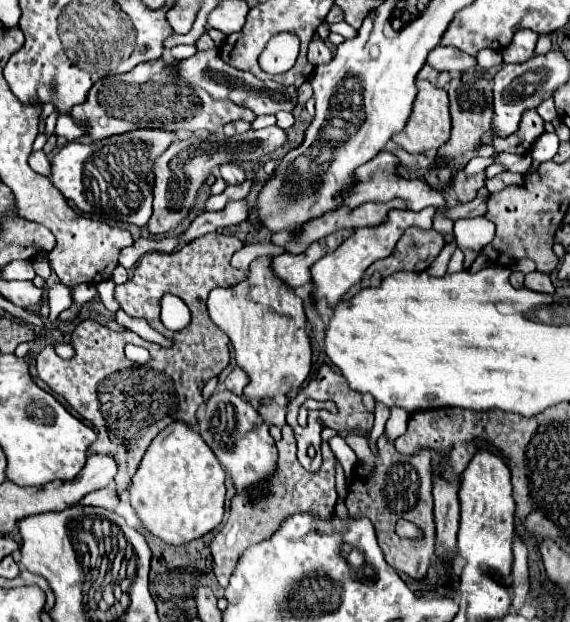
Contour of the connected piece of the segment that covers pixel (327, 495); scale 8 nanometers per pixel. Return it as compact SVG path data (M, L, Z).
M289 425L283 429L283 439L277 443L279 449L279 467L277 475L269 481L261 483L257 489L249 493L237 493L231 501L231 515L225 527L211 541L211 553L215 561L215 577L221 587L229 585L229 579L237 567L237 561L245 553L247 547L269 539L281 525L295 513L311 513L323 521L329 521L335 513L337 493L335 493L335 455L327 443L323 443L323 467L317 473L309 473L297 461L295 437Z

